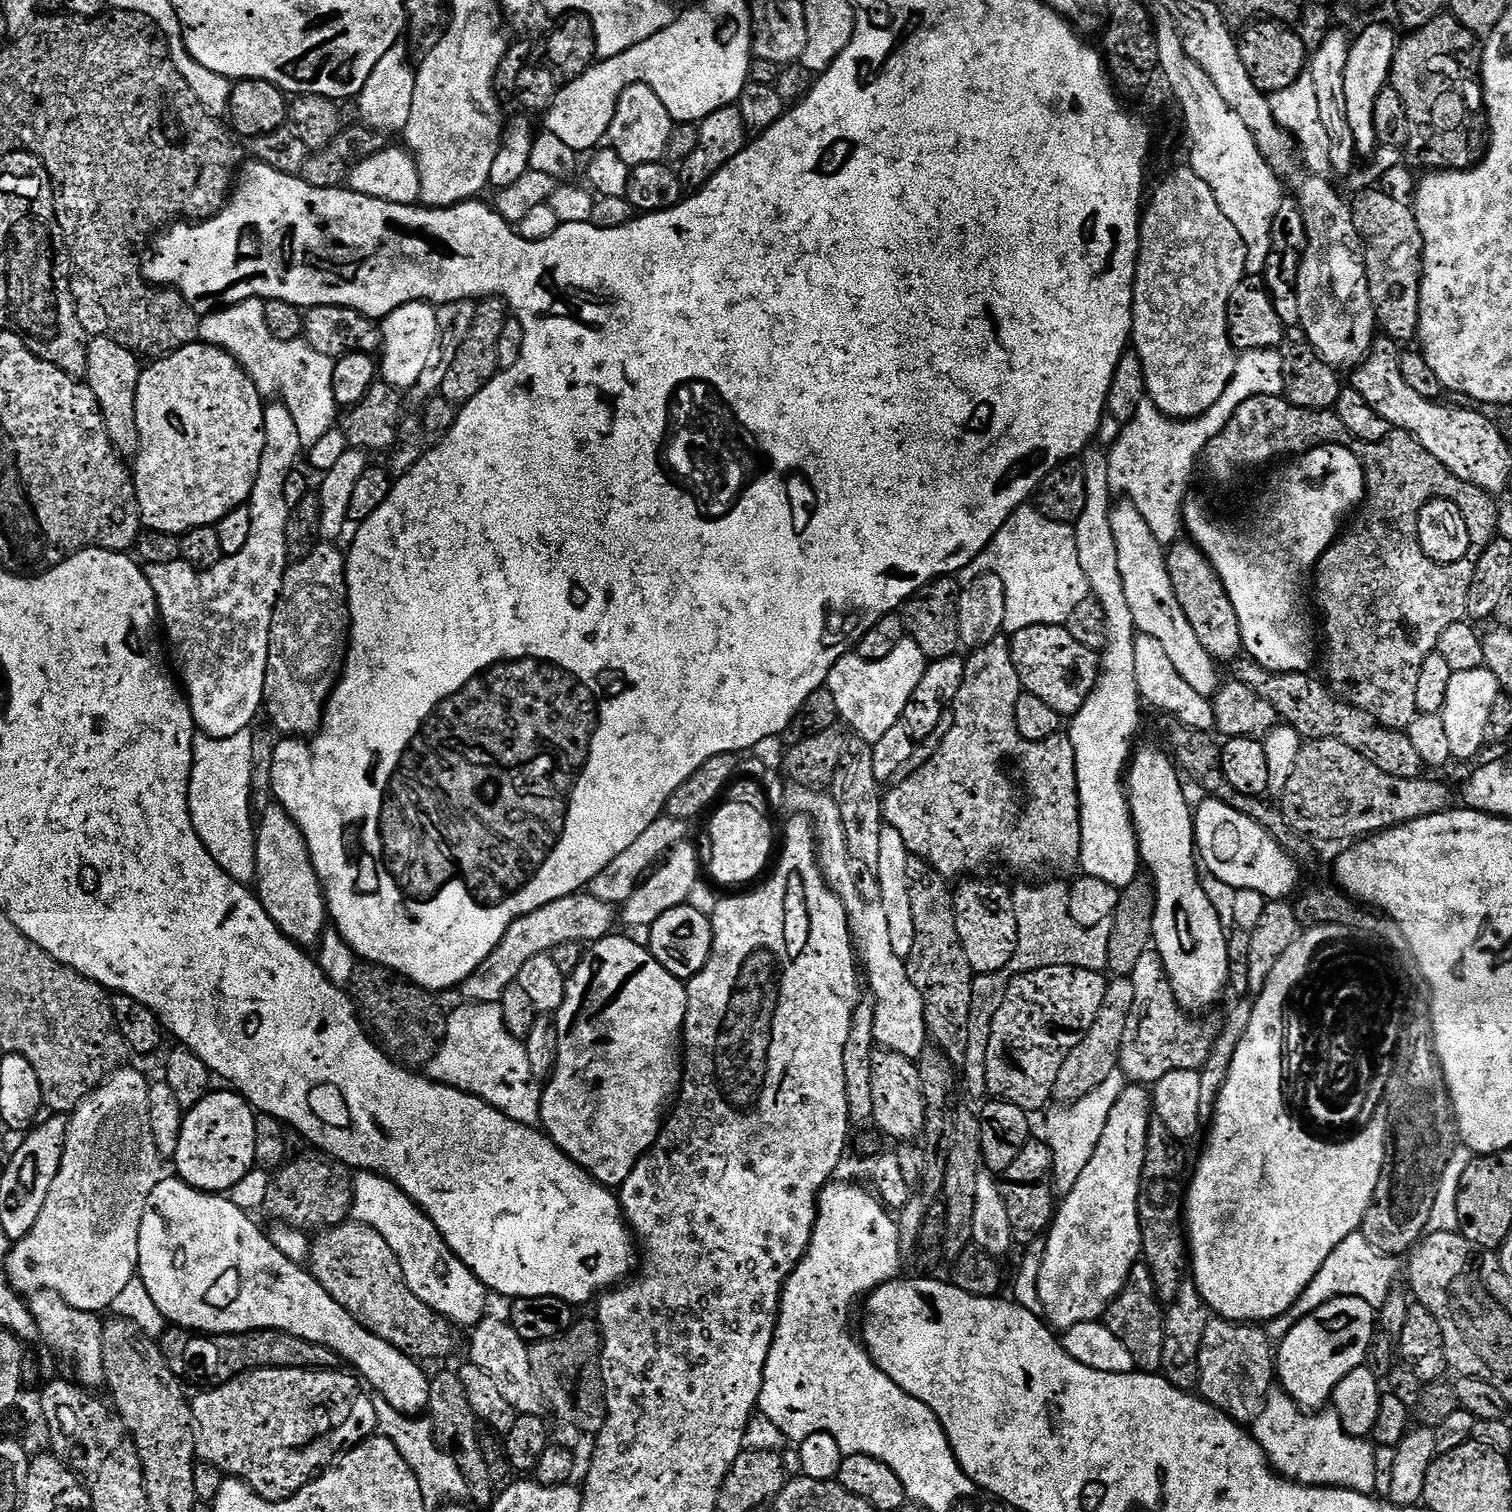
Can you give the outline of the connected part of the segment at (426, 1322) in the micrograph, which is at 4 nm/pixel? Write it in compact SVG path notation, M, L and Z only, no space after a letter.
M345 1222L321 1231L312 1240L310 1271L338 1306L345 1308L366 1330L390 1342L390 1346L421 1361L436 1360L455 1350L457 1329L452 1321L426 1306L426 1302L419 1300L410 1286L406 1286L398 1258L378 1230Z

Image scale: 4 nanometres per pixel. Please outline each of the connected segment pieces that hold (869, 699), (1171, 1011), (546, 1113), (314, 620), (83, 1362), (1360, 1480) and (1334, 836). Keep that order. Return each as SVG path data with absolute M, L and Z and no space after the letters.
M905 638L898 642L894 654L878 662L849 654L833 666L826 687L830 694L834 694L840 720L856 731L853 732L855 739L864 740L870 745L877 744L890 726L901 723L906 706L914 690L918 690L918 682L922 682L922 674L926 674L929 663L922 650L918 650L918 642Z
M1155 950L1138 958L1138 966L1134 966L1130 979L1134 986L1134 1006L1126 1022L1126 1034L1122 1034L1119 1071L1133 1084L1154 1086L1174 1070L1194 1072L1203 1068L1206 1058L1210 1058L1217 1029L1200 1020L1191 1020L1188 1017L1191 1015L1180 1007Z
M609 934L602 940L595 941L585 951L582 962L574 974L567 977L566 994L560 1009L554 1013L554 1021L558 1032L557 1064L550 1079L543 1085L540 1098L540 1124L543 1131L558 1147L576 1164L582 1165L592 1175L598 1184L613 1190L619 1189L621 1184L630 1178L634 1166L647 1154L653 1142L659 1138L662 1121L666 1116L666 1109L670 1101L679 1093L682 1083L682 1033L686 1006L688 1005L688 989L685 981L679 980L653 958L648 948L638 946L629 940L627 935Z
M332 542L317 543L316 548L306 554L306 558L289 563L272 615L262 708L266 716L268 712L272 719L271 727L288 738L308 738L319 728L324 719L324 706L336 689L350 643L349 637L345 635L352 626L352 611L348 609L348 566L345 553L335 547L337 545Z
M44 1291L32 1294L30 1307L34 1314L34 1322L40 1331L40 1340L48 1343L52 1348L57 1348L61 1358L69 1360L76 1367L75 1379L85 1389L103 1389L106 1384L102 1360L102 1330L105 1321L97 1313L73 1308L54 1292Z
M1272 1390L1264 1412L1254 1423L1254 1435L1272 1467L1297 1484L1349 1488L1369 1494L1377 1491L1377 1449L1371 1443L1368 1445L1365 1437L1352 1436L1332 1410L1316 1410L1309 1414L1283 1390Z
M1310 740L1301 747L1298 762L1294 762L1294 774L1290 774L1290 782L1286 782L1286 790L1279 793L1278 807L1291 828L1305 838L1317 836L1320 840L1352 842L1418 818L1449 811L1453 807L1451 790L1440 780L1424 779L1394 778L1394 774L1378 770L1374 762L1362 758L1358 750L1346 746L1341 740Z

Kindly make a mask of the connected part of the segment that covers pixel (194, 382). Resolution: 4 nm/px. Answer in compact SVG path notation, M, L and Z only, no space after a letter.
M197 342L187 344L168 356L153 359L152 364L143 369L138 382L138 434L140 435L140 454L134 464L134 479L136 481L136 497L140 503L140 518L145 529L160 532L183 534L192 528L207 528L215 526L230 510L241 507L251 497L252 487L258 478L258 470L262 462L262 450L266 446L264 433L265 397L261 396L256 384L246 374L246 370L234 356L226 350L215 348L212 344Z

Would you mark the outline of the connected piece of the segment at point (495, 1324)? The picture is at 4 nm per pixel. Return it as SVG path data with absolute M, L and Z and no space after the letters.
M504 1318L481 1320L475 1328L471 1329L470 1336L472 1336L471 1363L482 1366L482 1370L486 1370L486 1374L490 1374L490 1378L494 1378L498 1391L506 1397L506 1402L510 1402L510 1406L516 1409L517 1413L529 1416L541 1415L542 1397L530 1366L528 1341L522 1339Z

